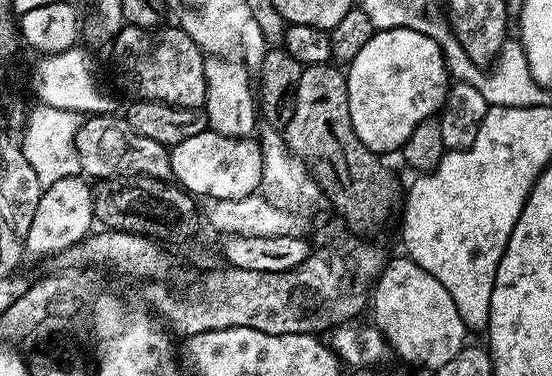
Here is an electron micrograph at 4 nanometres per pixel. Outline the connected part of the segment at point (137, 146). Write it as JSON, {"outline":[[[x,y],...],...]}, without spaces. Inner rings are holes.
{"outline":[[[92,114],[79,121],[75,141],[81,173],[93,181],[108,180],[112,176],[149,176],[168,180],[169,149],[154,142],[154,138],[136,135],[127,119],[116,115]]]}

